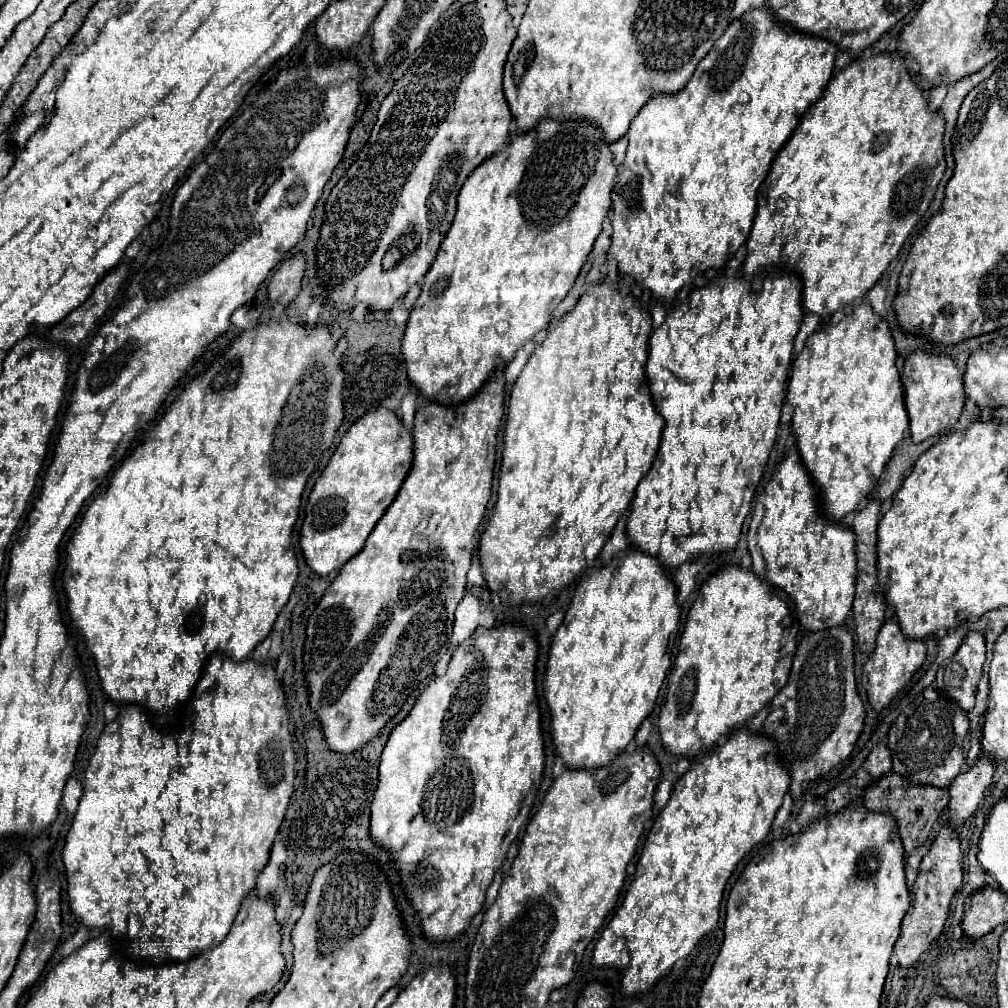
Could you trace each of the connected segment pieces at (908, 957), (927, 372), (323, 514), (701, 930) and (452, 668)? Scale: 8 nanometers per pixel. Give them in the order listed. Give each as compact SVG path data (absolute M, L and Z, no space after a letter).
M944 825L940 829L934 845L922 859L914 885L908 887L910 907L906 911L906 917L902 921L902 931L900 931L900 937L894 947L894 955L896 955L900 967L906 967L906 969L914 967L918 963L920 955L924 951L928 951L930 943L942 933L946 919L948 919L950 901L952 901L954 893L960 889L962 877L964 877L964 873L962 873L962 851L960 851L958 833L952 831L948 825Z
M924 351L912 353L902 367L904 401L910 417L910 437L914 443L922 443L946 429L952 429L964 409L962 371L950 357L932 355Z
M376 409L366 413L360 421L356 421L346 435L342 437L340 445L332 453L328 465L324 467L322 475L318 477L312 493L308 497L304 509L304 523L300 529L300 547L308 567L326 577L332 571L340 569L348 559L362 551L368 535L372 533L378 519L384 515L386 507L392 503L394 495L398 493L408 469L412 463L412 433L402 427L402 421L388 409Z
M746 729L734 731L724 745L712 751L712 755L696 761L674 785L668 805L656 817L636 863L634 879L624 893L624 901L594 947L592 965L620 971L621 989L628 996L646 993L658 985L658 981L672 971L672 965L678 959L686 959L698 939L718 925L724 887L740 859L770 833L770 825L782 805L788 785L790 777L776 761L772 741L760 735L748 735Z
M504 625L498 629L486 629L478 627L470 639L466 639L452 655L452 661L448 665L448 671L444 677L436 677L418 697L416 705L412 707L410 715L390 733L390 739L386 743L386 749L382 751L380 761L380 775L378 775L378 789L374 793L374 801L370 805L370 839L376 847L390 853L392 863L396 865L402 891L410 907L416 911L420 919L422 937L428 943L450 943L458 939L470 925L472 917L480 913L486 889L490 887L494 873L500 869L500 865L506 859L510 843L518 837L520 827L530 815L538 785L542 781L542 769L544 769L544 739L540 731L540 709L538 699L534 691L534 661L536 661L538 645L534 641L534 635L518 625Z

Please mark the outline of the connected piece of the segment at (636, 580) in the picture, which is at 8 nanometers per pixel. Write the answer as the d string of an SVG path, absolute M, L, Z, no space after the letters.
M626 547L624 551L618 553L618 557L612 559L612 563L608 567L594 567L594 569L586 571L584 579L576 587L574 599L572 599L566 615L564 615L564 621L552 639L548 661L546 661L546 673L544 673L544 699L546 699L548 709L550 709L550 735L554 741L554 751L566 769L600 769L606 763L610 763L612 759L616 759L616 755L626 751L630 741L636 737L640 723L654 709L658 691L660 691L662 681L666 677L666 671L670 667L670 653L668 653L670 651L670 637L672 637L672 633L678 631L678 621L680 621L680 607L676 603L674 583L670 581L668 573L664 569L660 569L660 563L656 559L640 553L638 549Z

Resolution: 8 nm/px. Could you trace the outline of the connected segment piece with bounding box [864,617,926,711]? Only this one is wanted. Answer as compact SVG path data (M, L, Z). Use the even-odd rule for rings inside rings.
M888 617L878 633L876 649L872 651L870 659L864 665L866 693L874 711L882 711L890 705L890 701L906 687L906 683L912 679L912 675L924 663L924 659L926 659L926 641L908 641L900 633L898 621L894 617Z

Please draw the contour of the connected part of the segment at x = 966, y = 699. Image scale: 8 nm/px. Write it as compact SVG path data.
M968 633L956 655L938 667L936 687L952 697L964 711L970 711L974 707L976 685L980 681L984 661L984 637L980 633Z

